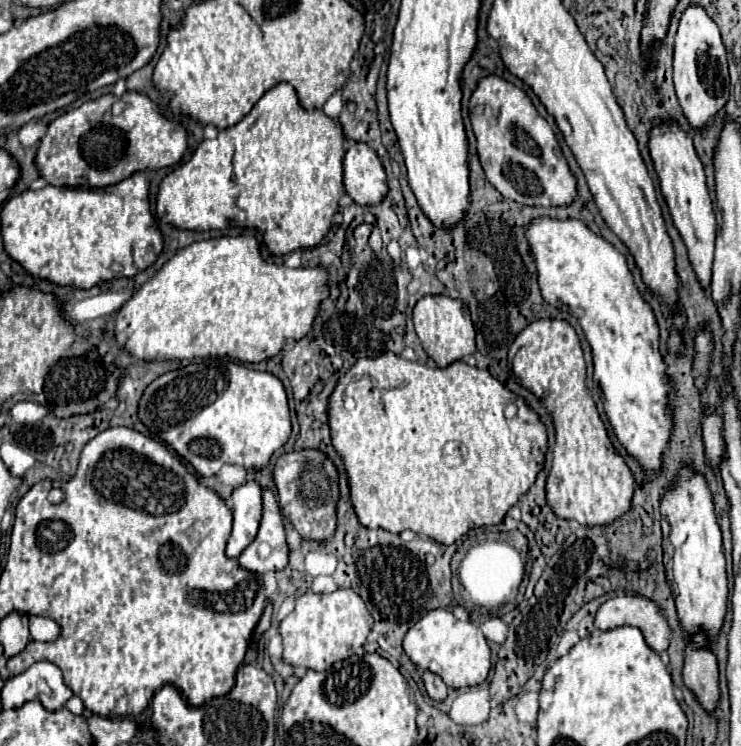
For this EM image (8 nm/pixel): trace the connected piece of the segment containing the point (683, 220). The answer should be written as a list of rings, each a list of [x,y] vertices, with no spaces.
[[[668,121],[660,127],[654,127],[650,131],[650,155],[654,159],[656,173],[660,177],[662,195],[668,203],[672,221],[678,229],[678,233],[684,239],[684,245],[688,249],[690,265],[702,285],[704,291],[710,289],[712,279],[712,259],[714,259],[714,239],[716,239],[716,217],[712,209],[712,201],[706,189],[706,177],[704,167],[694,151],[692,139],[688,139],[686,131],[682,131],[674,121]]]

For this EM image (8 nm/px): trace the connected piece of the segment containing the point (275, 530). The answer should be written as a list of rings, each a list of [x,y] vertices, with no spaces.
[[[268,487],[262,489],[262,521],[258,533],[254,541],[242,551],[238,561],[244,569],[260,575],[268,571],[280,571],[288,563],[288,545],[278,501]]]

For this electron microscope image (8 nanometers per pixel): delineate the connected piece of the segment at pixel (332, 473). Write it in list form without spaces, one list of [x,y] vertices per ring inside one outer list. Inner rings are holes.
[[[316,449],[292,451],[278,457],[274,467],[276,497],[290,517],[292,525],[304,539],[328,541],[336,529],[336,501],[338,501],[338,471],[330,459]]]

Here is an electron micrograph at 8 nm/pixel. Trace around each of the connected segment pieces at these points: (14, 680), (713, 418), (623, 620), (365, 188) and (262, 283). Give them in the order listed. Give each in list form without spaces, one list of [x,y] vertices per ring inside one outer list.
[[[50,661],[34,663],[28,671],[10,677],[2,689],[4,709],[18,709],[28,701],[40,701],[46,711],[56,711],[70,697],[72,691],[64,685],[62,671]]]
[[[718,411],[708,413],[704,417],[702,437],[704,437],[704,445],[706,445],[708,463],[718,473],[718,457],[722,457],[722,421],[718,421]]]
[[[622,595],[608,599],[596,611],[594,625],[600,631],[634,625],[642,631],[648,647],[656,653],[666,651],[670,643],[670,627],[664,613],[658,609],[658,605],[640,595]]]
[[[350,143],[342,161],[344,191],[358,205],[378,205],[386,193],[386,173],[372,147],[366,143]]]
[[[238,235],[238,237],[218,237],[218,239],[208,239],[208,241],[198,241],[198,243],[192,243],[180,251],[176,251],[174,257],[170,257],[164,267],[150,279],[146,281],[142,287],[138,287],[134,291],[134,295],[122,305],[122,309],[116,313],[114,321],[112,321],[112,327],[108,331],[112,333],[126,333],[126,345],[124,345],[124,351],[130,353],[132,357],[136,359],[142,359],[142,361],[170,361],[170,359],[192,359],[192,357],[224,357],[228,355],[230,359],[236,359],[236,361],[248,361],[248,363],[260,363],[260,361],[266,361],[270,357],[274,357],[282,347],[284,343],[294,343],[294,341],[300,341],[308,331],[310,331],[310,325],[314,323],[314,317],[318,313],[318,307],[320,307],[320,301],[324,297],[328,297],[328,283],[326,283],[328,275],[320,269],[320,267],[300,267],[300,269],[288,269],[284,265],[270,265],[266,263],[262,257],[260,257],[260,247],[258,247],[258,241],[256,237],[252,235]]]

